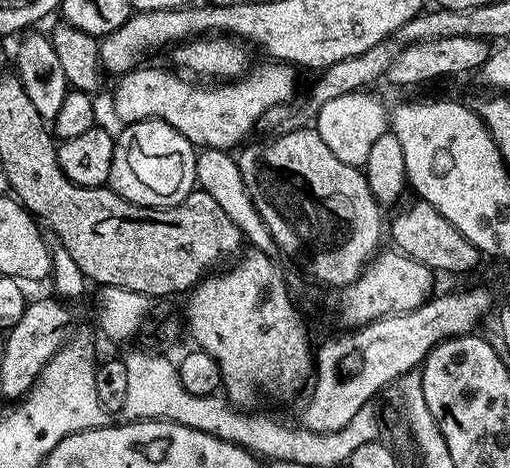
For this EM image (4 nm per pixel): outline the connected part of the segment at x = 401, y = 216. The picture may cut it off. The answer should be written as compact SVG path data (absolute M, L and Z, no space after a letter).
M420 199L398 213L392 222L390 230L394 240L393 245L401 253L418 260L422 265L434 272L450 274L466 274L477 268L482 255L476 245L467 240L462 232L450 224L441 213L437 212L429 202Z

